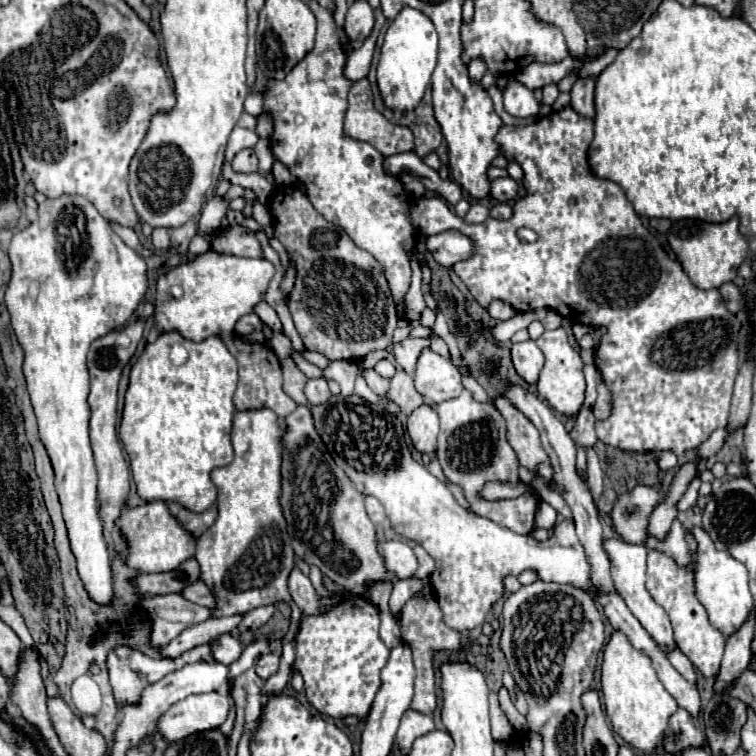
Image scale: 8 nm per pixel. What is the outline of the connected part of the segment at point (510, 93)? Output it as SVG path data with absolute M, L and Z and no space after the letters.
M511 80L503 92L503 108L515 118L537 116L539 112L539 104L533 98L533 92L515 80Z

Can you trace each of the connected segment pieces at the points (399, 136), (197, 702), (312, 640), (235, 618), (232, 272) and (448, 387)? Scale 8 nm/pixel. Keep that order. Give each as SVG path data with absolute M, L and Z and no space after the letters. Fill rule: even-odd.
M369 80L355 82L351 92L349 92L349 110L347 110L347 116L345 116L345 132L351 138L355 138L355 140L369 142L383 156L391 156L391 154L399 154L399 152L411 152L415 148L413 132L407 126L391 124L381 112L375 110L373 92L371 92L371 86L369 86Z
M219 692L187 696L175 702L157 720L157 730L163 740L177 742L189 734L219 728L229 712L229 698Z
M351 596L337 602L329 612L307 616L301 622L293 668L303 674L307 700L321 714L365 718L381 686L379 672L387 658L389 648L379 638L379 610L365 596Z
M233 614L227 618L209 618L201 624L189 626L185 632L181 632L175 640L171 640L167 646L163 646L159 652L165 658L177 658L179 654L199 646L199 644L207 644L215 638L219 638L225 632L231 632L233 628L237 628L237 624L241 622L243 614Z
M213 250L197 256L193 262L185 262L165 272L157 280L157 298L155 298L155 326L159 332L179 332L183 338L201 342L209 336L231 334L233 324L253 312L255 304L265 298L265 290L275 274L275 268L269 260L237 258L217 254ZM179 284L183 296L179 300L169 296L169 288Z
M427 346L423 348L417 360L415 388L427 402L439 404L443 400L459 396L463 384L461 384L461 374L453 366L453 362L445 356L439 356Z

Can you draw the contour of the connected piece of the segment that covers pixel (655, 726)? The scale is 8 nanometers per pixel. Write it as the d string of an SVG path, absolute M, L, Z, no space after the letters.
M615 632L611 642L605 648L603 660L603 698L607 706L607 716L613 724L613 730L633 748L643 752L653 752L661 748L663 734L669 726L669 718L677 710L675 698L663 688L649 658L637 652L621 632Z

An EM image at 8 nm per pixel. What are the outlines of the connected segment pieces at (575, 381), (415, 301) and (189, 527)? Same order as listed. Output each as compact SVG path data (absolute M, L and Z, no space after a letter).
M557 328L551 332L545 330L537 338L537 346L545 354L545 368L541 370L541 376L537 382L539 398L547 400L555 408L555 412L559 412L559 414L567 414L567 416L577 414L579 408L583 406L583 400L585 400L585 376L583 376L581 356L569 346L567 334L563 328Z
M411 254L411 268L413 268L413 280L411 280L411 288L405 296L405 304L409 308L409 312L407 312L409 320L415 322L415 320L419 320L421 310L425 308L425 300L423 300L423 292L421 292L421 266L413 258L413 254Z
M167 504L169 512L173 514L173 518L195 538L199 538L217 518L217 506L213 504L209 510L201 512L201 514L195 514L195 512L189 512L187 508L179 506L179 504Z

